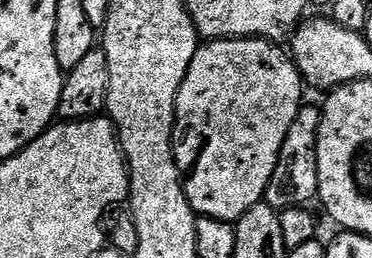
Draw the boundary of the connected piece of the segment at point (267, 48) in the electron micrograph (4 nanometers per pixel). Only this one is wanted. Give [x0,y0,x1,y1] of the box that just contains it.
[173,38,303,222]

